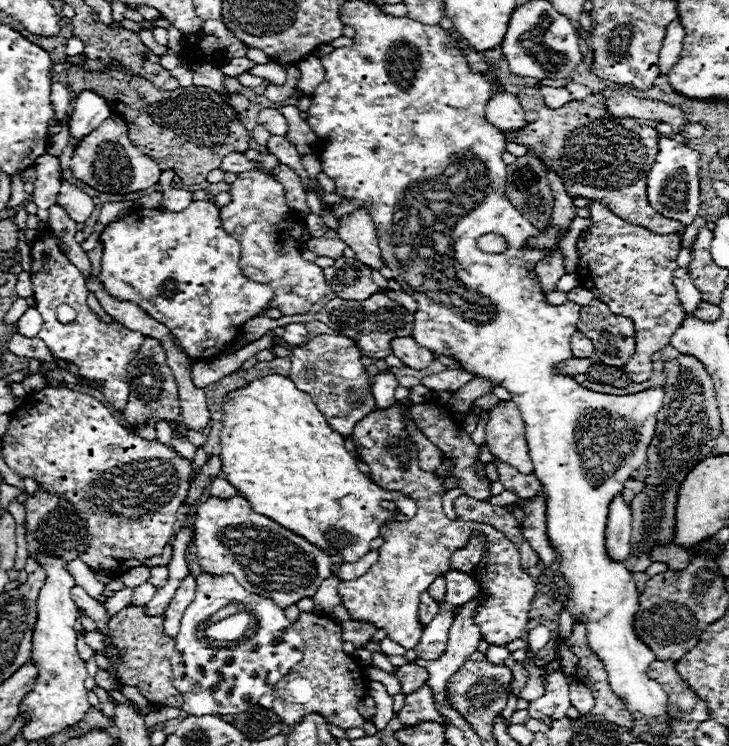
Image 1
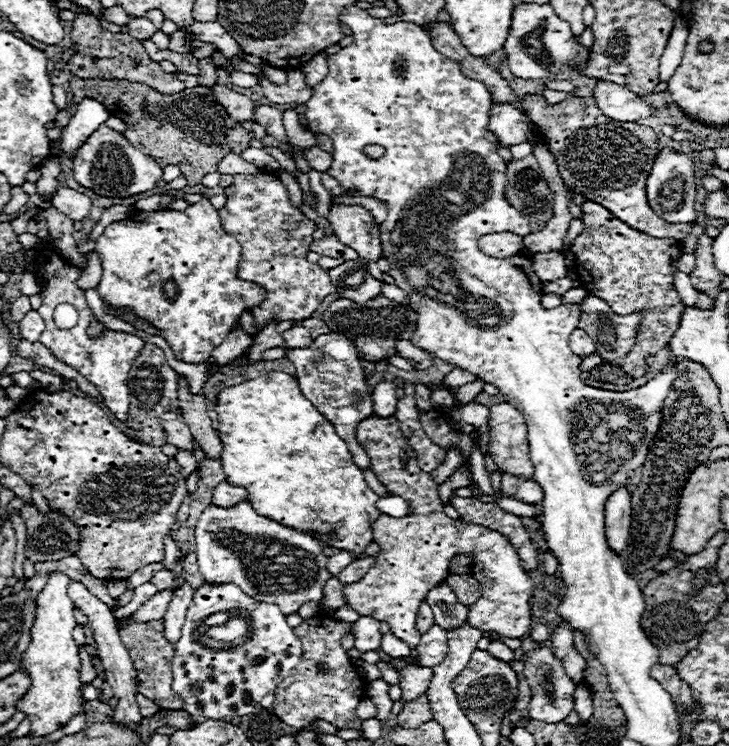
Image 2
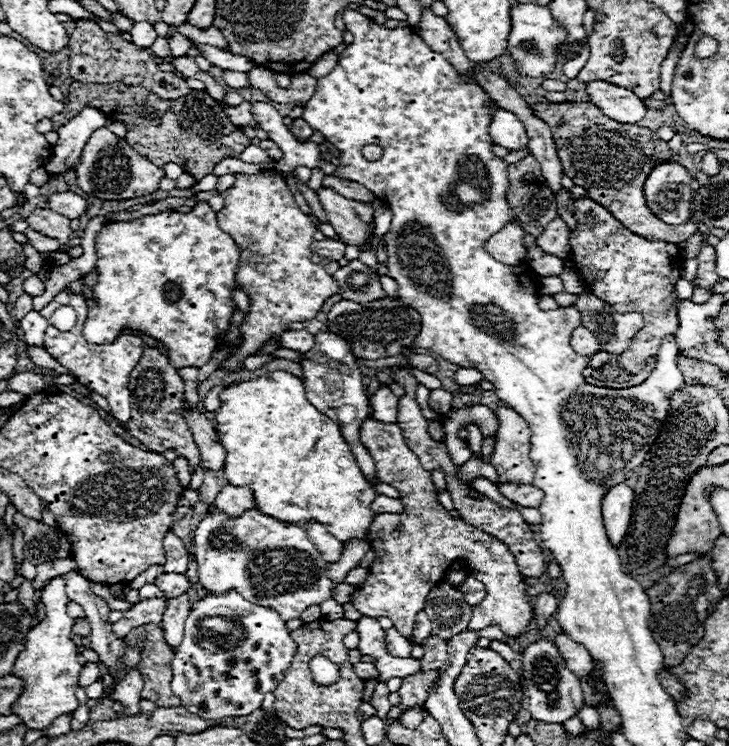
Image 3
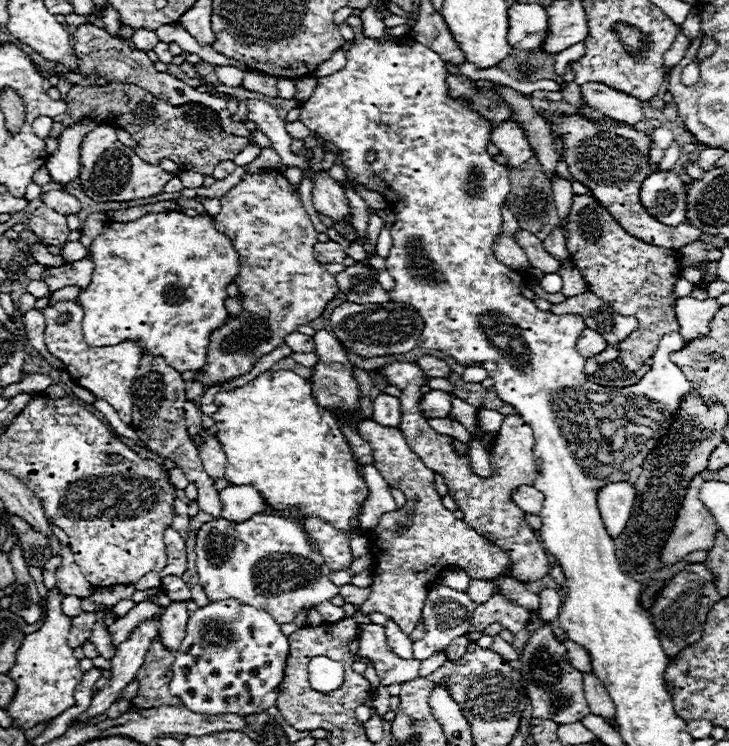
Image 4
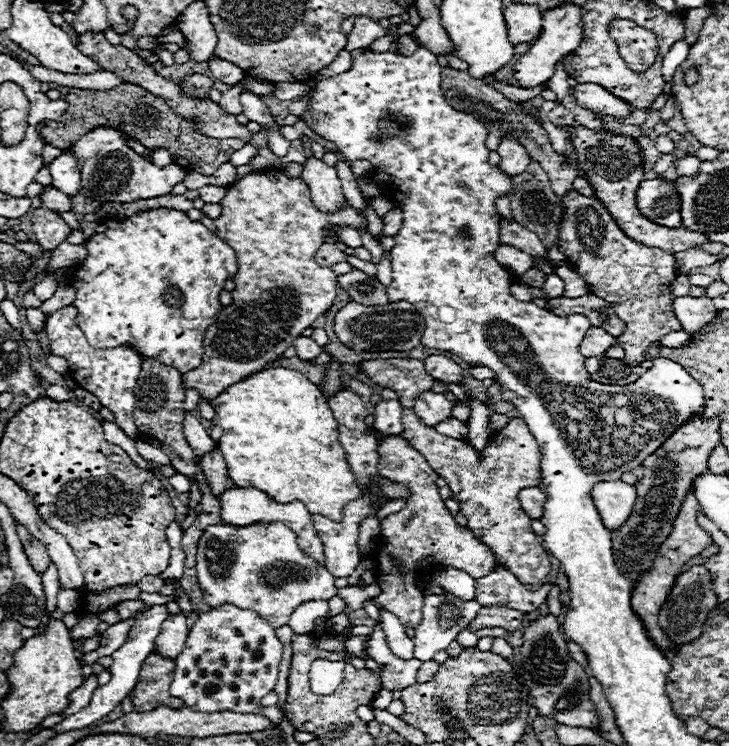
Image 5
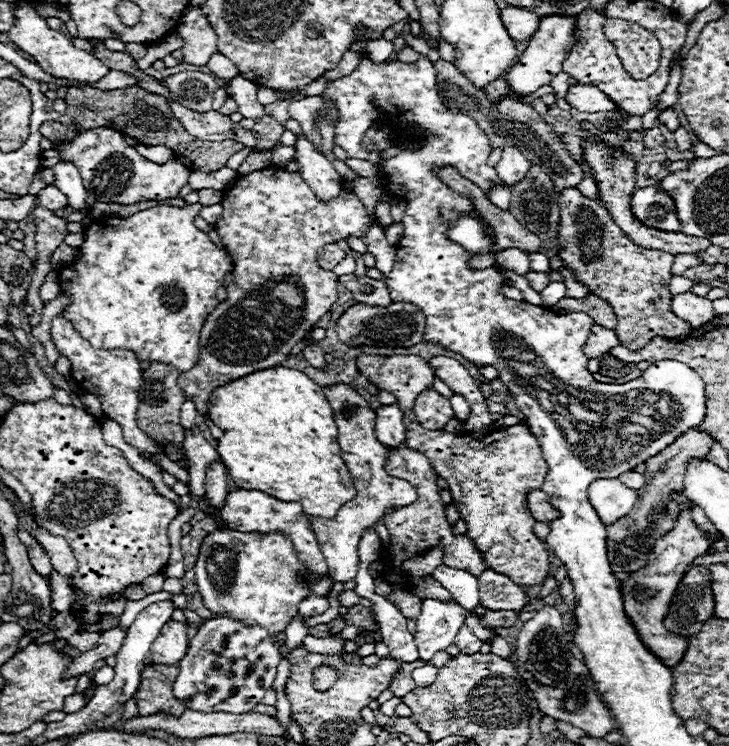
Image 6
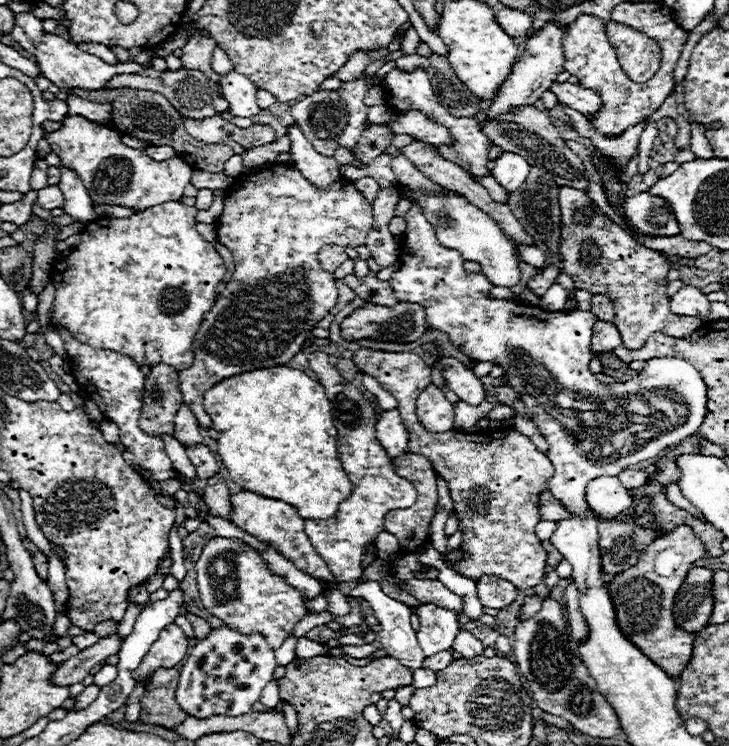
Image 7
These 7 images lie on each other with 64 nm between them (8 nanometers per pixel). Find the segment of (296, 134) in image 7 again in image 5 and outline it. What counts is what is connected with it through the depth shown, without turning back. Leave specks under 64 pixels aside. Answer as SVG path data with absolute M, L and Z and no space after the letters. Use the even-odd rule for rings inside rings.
M308 156L302 164L302 180L312 190L312 200L316 200L316 208L332 212L332 208L340 208L340 204L344 202L338 172L324 160Z

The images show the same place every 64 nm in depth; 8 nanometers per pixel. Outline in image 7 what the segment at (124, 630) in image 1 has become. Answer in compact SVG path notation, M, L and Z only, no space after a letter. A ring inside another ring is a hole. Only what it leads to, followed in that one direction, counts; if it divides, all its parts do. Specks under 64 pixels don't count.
M160 668L154 672L150 684L146 686L146 694L140 700L142 714L140 720L144 724L156 724L168 730L174 730L178 724L186 720L186 714L180 710L176 702L178 688L178 670L176 668Z

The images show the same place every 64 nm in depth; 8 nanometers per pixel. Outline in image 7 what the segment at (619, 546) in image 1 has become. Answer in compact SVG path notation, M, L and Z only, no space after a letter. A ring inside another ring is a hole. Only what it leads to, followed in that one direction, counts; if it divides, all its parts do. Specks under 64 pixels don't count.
M598 476L586 486L586 502L598 516L616 516L632 504L628 490L616 476Z

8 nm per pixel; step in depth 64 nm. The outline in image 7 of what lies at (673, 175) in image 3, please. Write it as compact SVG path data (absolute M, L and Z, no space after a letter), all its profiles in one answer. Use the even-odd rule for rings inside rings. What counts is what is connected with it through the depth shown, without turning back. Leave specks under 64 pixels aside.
M644 192L624 202L626 220L646 236L676 236L680 234L676 218L664 200Z

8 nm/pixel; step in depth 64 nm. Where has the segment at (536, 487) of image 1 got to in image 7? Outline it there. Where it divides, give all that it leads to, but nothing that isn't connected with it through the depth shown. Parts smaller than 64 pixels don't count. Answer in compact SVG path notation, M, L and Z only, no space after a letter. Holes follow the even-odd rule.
M544 492L540 496L540 516L542 520L552 520L552 522L560 522L560 520L568 520L572 518L572 514L564 508L564 504L560 500L556 500L550 492Z

